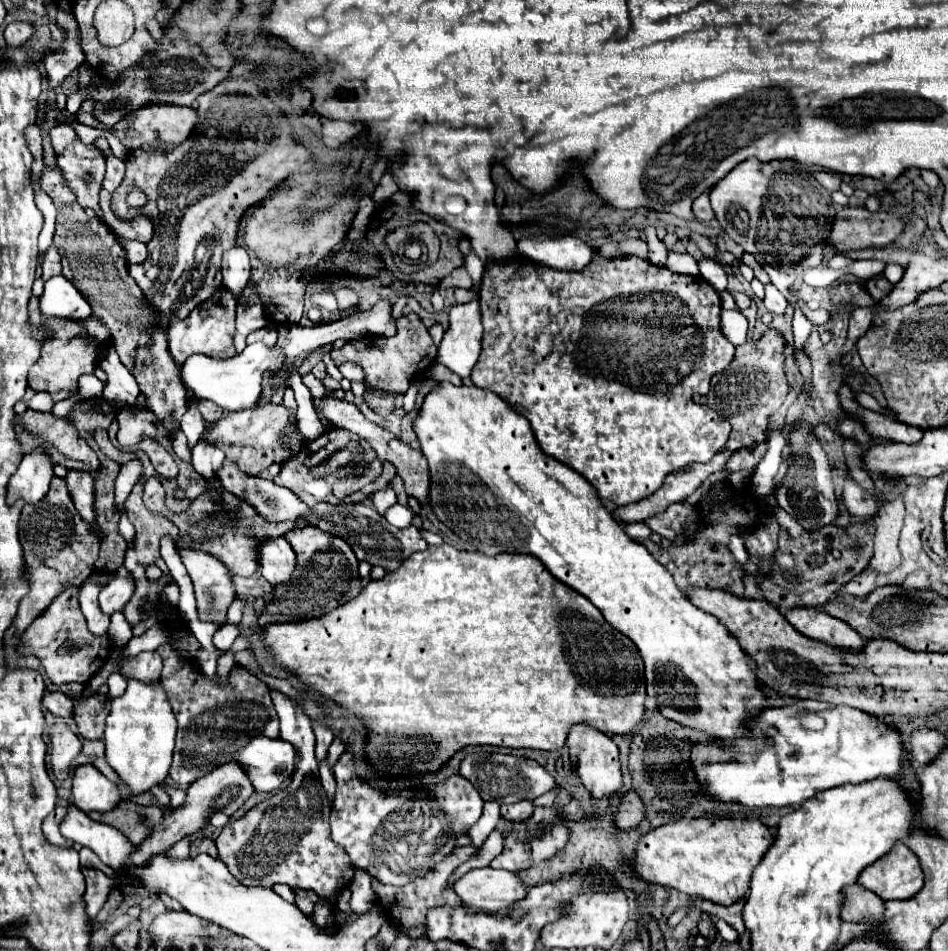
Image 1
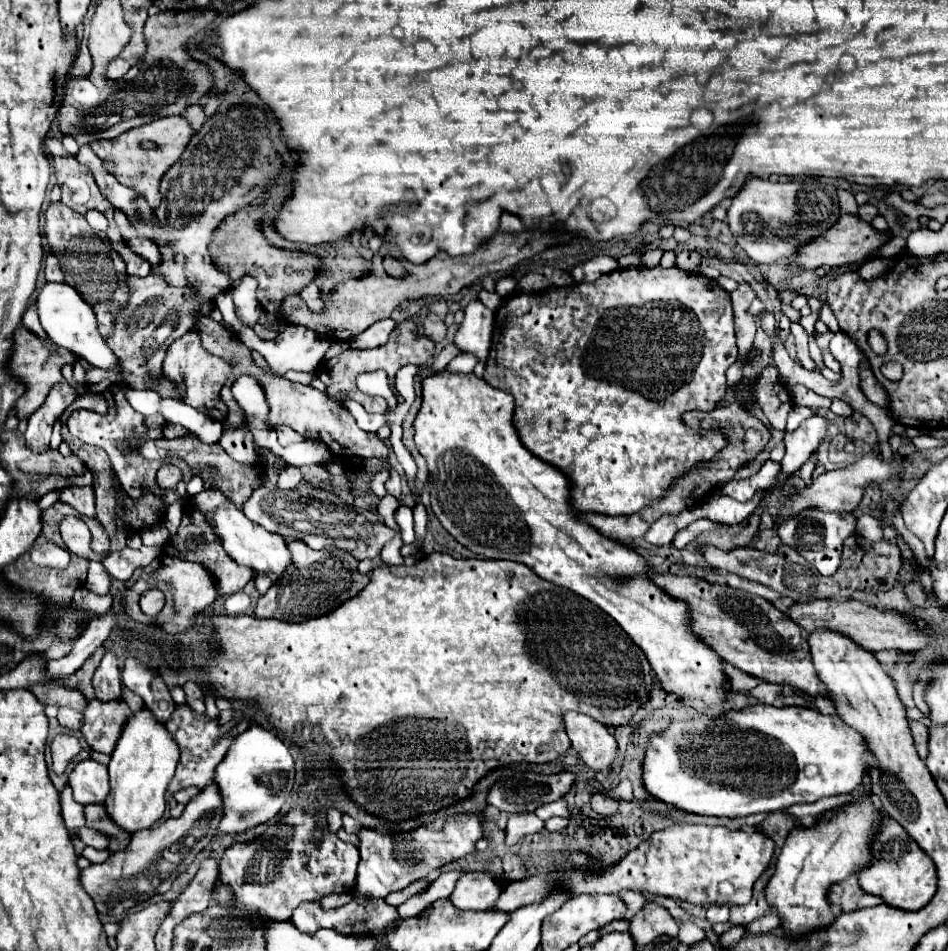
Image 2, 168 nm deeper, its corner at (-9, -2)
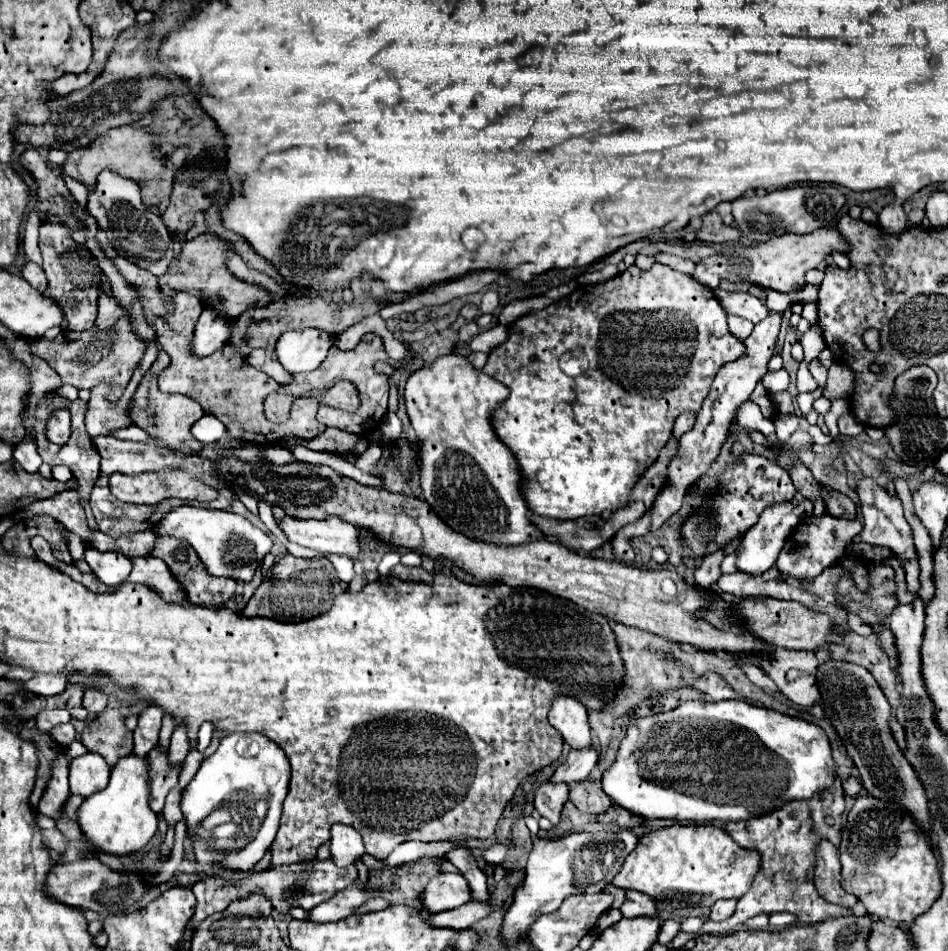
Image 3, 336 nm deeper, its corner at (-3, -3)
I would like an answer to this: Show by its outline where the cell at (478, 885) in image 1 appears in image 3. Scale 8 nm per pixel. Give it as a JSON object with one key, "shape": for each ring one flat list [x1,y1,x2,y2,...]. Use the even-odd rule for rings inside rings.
{"shape":[[441,872,423,888,421,906,429,912,443,912,467,904,469,900,467,880,461,874]]}

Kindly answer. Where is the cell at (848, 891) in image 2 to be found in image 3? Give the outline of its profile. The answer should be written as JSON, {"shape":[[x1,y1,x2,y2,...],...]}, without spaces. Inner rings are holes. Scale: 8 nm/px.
{"shape":[[827,840,819,842,815,848,815,878,813,878,819,896,831,904,853,908,857,900,855,896,843,892,839,884,839,872,841,872,841,862,837,848]]}

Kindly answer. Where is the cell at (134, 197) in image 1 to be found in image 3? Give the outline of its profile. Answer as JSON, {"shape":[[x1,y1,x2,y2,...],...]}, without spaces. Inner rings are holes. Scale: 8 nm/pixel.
{"shape":[[123,126,123,128,113,128,107,132,107,136,97,136,95,140,89,142,85,148,77,148,69,152,69,158,61,164,59,172,61,176,71,176,73,180,79,180,91,190,97,182,97,174,103,170,111,170,123,178,135,180,141,188,141,200,143,204,153,210,155,214,163,214,165,208,169,206,169,196,173,190,173,170,167,166,165,158,155,158,155,148,151,144,151,134,147,134,141,128,133,126]]}

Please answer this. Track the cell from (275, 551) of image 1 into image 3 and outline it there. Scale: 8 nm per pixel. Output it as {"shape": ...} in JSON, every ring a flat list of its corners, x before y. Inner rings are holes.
{"shape":[[179,506,173,508,171,512,167,512,159,524,153,528,153,532,157,536,173,536,179,540,187,540,189,546,197,552,199,560,203,562,205,570,211,576,239,578,243,582,249,582,253,572,255,572,255,564,247,564,241,568,233,568,231,564,223,562,223,552,229,548,229,542,235,540,237,536,247,538,249,542,255,544,257,550,257,558,263,558,269,550,271,550,271,538,259,530,257,526,253,526,247,518,233,514,233,512,225,512,225,510,207,510,207,508,195,508,195,506]]}

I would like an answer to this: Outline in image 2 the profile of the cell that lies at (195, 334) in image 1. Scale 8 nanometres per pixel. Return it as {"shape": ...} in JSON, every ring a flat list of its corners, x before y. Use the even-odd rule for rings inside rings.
{"shape":[[189,331,187,335,175,339,169,349,167,349,167,357,163,361,163,371,169,377,179,377,181,385,185,385,185,403,195,407,197,411,209,415,215,421,225,421,227,417,227,407,221,401,221,387,225,385,225,381,231,375,231,363,211,355,209,351,205,351,203,343,201,343,201,331]]}

